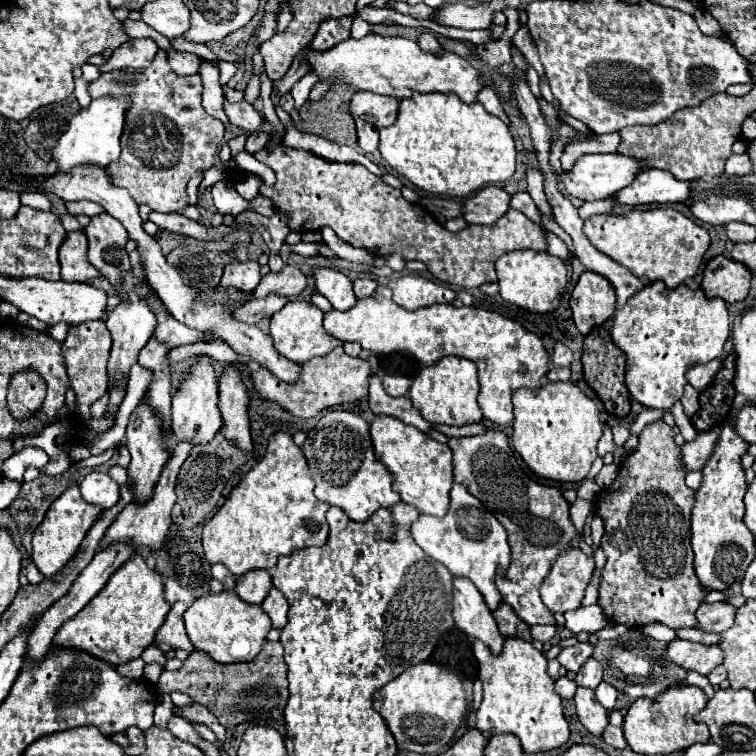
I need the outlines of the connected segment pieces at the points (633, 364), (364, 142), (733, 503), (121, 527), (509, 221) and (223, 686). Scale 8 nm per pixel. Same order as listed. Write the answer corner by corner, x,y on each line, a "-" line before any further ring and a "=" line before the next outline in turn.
661,280
650,282
633,296
632,300
628,300
623,308
619,308
615,312
613,326
611,326
613,342
627,356
625,384
627,384
633,400
637,400
649,408
669,410
683,396
683,388
687,384
687,378
685,378
687,370
695,364
707,364
723,354
725,342
729,338
729,310
727,310
725,300
707,298
701,288
691,290
685,284
679,284
677,288
671,290
=
355,92
349,104
349,112
357,124
361,150
365,154
371,154
373,150
377,150
379,130
395,122
399,112
399,100
375,92
=
727,424
721,430
713,456
703,466
703,482
695,492
695,506
691,512
691,546
695,552
695,574
707,590
721,592
741,584
745,570
755,560
755,538
743,522
743,496
747,492
747,482
739,458
747,452
747,446
749,444
733,432
731,424
=
181,440
177,442
175,450
173,450
173,456
167,460
167,464
163,466
163,472
153,488
153,494
149,500
145,502
137,502
133,500
127,508
121,510
121,514
115,518
115,522
109,526
109,530
105,532
105,538
101,540
101,548
103,546
109,546
111,542
115,540
131,540
131,544
135,548
139,546
149,546
151,550
159,550
163,540
165,540
165,534
169,530
169,524
171,524
171,508
175,504
175,478
179,474
179,468
181,464
185,462
185,458
189,456
191,452
191,440
=
289,146
263,148
257,152
257,160
265,162
275,170
277,184
261,186
261,194
271,198
281,212
291,214
291,228
319,230
321,226
331,226
335,234
349,242
351,246
365,248
375,256
401,254
403,260
421,260
427,270
443,282
473,288
483,282
497,282
495,260
505,252
517,248
545,250
545,236
537,224
525,218
517,210
505,212
495,224
475,226
469,224
461,232
449,232
443,224
427,214
425,208
409,204
399,190
387,186
379,176
371,174
361,164
339,164
309,154
305,150
295,150
=
265,642
255,660
239,664
219,664
207,652
193,650
179,670
165,670
161,674
157,690
161,694
175,690
189,694
195,702
207,706
225,728
237,726
245,718
281,718
289,696
283,646
279,642

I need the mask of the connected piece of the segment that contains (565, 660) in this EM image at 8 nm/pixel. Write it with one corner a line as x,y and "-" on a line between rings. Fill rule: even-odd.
579,642
575,646
569,646
569,648
563,648
557,656
557,660
561,662
561,666
565,666
567,670
571,672
579,672
579,668
583,666
583,662
593,654
593,644
589,642

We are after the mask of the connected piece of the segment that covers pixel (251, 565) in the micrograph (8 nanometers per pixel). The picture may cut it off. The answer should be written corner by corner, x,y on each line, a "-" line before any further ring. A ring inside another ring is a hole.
273,434
261,462
243,476
227,502
203,526
203,550
207,562
221,562
231,574
241,576
257,568
271,570
279,556
289,556
293,550
323,546
329,534
325,522
329,506
313,496
313,488
315,482
311,480
305,456
291,434

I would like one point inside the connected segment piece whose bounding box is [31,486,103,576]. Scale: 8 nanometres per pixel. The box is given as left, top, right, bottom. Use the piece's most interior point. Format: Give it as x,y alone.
55,540

